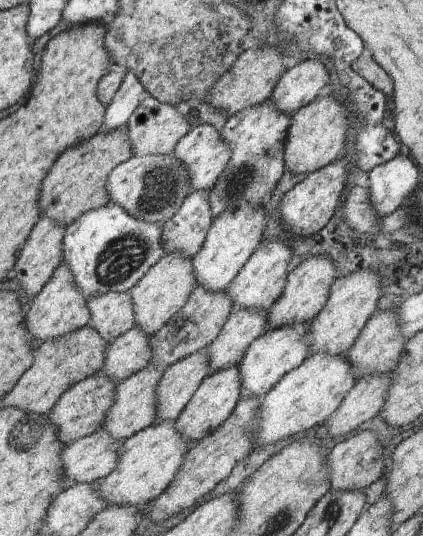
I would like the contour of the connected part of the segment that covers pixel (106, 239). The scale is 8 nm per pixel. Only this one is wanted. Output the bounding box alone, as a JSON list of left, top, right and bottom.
[63,202,164,300]

